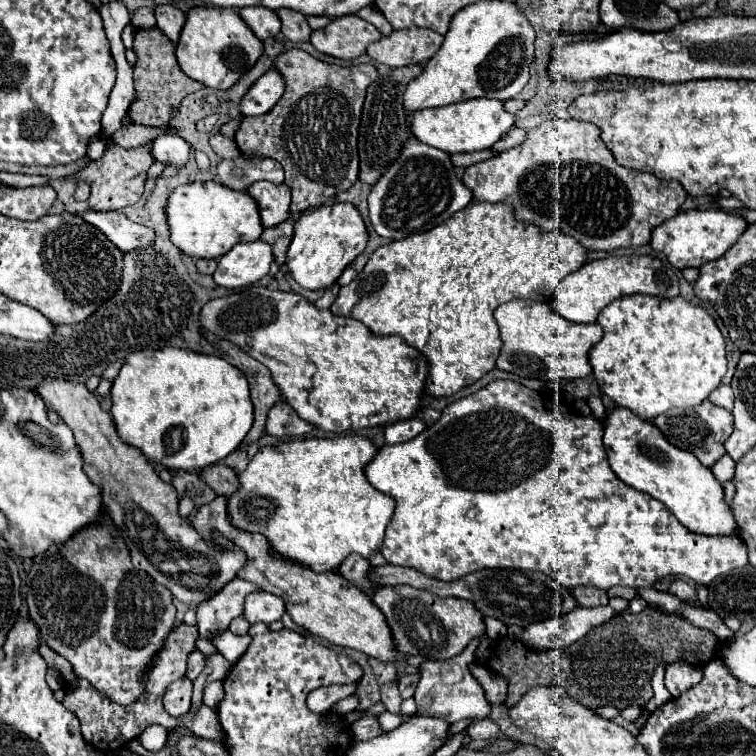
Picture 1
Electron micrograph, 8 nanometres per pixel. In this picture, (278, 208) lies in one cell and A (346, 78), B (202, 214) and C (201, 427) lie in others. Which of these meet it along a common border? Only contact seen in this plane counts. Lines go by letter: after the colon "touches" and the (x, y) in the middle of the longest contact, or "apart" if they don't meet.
A: touches (290, 198)
B: touches (258, 208)
C: apart

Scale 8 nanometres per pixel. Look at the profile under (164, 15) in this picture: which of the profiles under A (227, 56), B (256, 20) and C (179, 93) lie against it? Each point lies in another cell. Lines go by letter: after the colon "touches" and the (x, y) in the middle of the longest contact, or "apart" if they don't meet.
A: touches (181, 28)
B: apart
C: touches (165, 34)

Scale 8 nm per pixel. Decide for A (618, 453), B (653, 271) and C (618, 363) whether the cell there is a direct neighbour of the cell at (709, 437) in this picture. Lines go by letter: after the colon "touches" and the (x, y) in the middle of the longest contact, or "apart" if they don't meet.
A: touches (677, 446)
B: apart
C: touches (678, 407)

